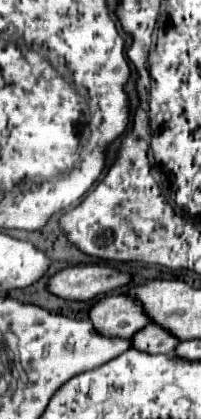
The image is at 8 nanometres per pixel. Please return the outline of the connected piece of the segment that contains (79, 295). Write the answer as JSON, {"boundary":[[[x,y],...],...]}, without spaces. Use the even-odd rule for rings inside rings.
{"boundary":[[[78,264],[56,272],[48,282],[48,290],[68,300],[92,300],[118,288],[130,286],[130,282],[130,274],[118,272],[110,266]]]}

